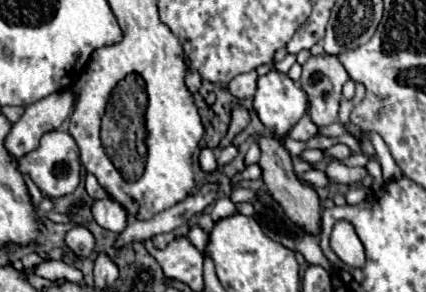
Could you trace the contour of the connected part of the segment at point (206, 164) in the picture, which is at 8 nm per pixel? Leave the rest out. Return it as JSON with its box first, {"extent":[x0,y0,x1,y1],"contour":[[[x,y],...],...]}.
{"extent":[199,148,217,172],"contour":[[[203,148],[199,154],[199,166],[203,172],[215,172],[217,170],[217,160],[215,160],[215,152],[211,148]]]}

